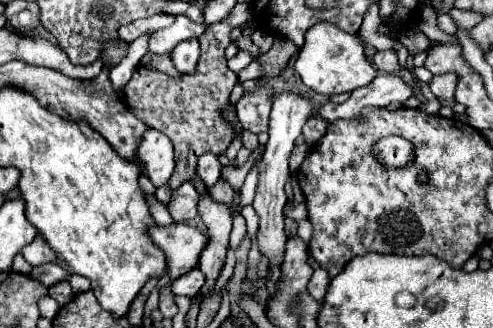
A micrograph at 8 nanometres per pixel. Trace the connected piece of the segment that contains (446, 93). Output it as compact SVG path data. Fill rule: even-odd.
M436 74L428 86L432 90L432 94L438 98L438 100L448 100L452 102L454 100L454 90L456 90L456 74Z

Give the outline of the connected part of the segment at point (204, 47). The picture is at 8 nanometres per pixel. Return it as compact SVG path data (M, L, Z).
M236 4L230 16L206 28L206 32L198 38L200 58L194 74L182 74L180 78L174 78L164 72L138 66L122 90L126 106L132 108L134 116L146 126L164 132L172 140L176 160L176 168L168 180L172 190L196 176L196 162L202 154L212 152L220 156L234 138L234 128L224 118L224 108L230 106L230 92L238 82L238 74L226 66L224 50L230 44L232 28L246 22L248 18L252 18L250 4Z

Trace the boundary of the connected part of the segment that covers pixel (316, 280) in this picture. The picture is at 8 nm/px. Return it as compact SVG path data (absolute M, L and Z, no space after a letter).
M324 268L314 270L310 282L308 282L308 294L316 300L316 302L324 302L324 294L328 290L328 274L324 272Z

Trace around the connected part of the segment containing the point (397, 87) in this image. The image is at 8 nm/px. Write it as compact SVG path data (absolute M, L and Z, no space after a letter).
M380 74L368 86L354 90L346 102L324 104L320 108L320 116L328 122L336 122L340 118L350 120L358 118L360 110L366 106L388 106L392 102L408 100L412 94L412 86L406 84L398 74Z

